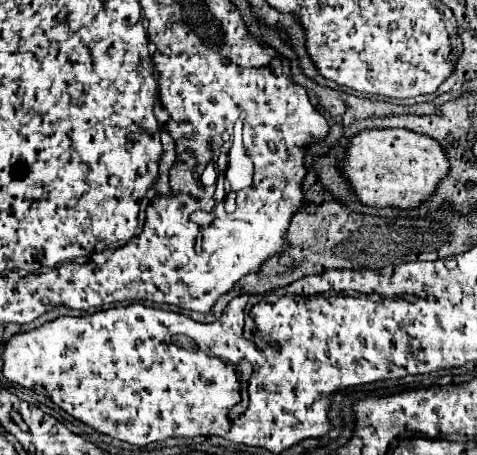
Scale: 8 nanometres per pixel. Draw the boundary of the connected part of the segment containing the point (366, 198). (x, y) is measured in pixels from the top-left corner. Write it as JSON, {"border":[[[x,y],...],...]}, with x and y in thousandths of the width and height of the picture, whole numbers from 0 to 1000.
{"border":[[[767,281],[767,286],[751,290],[730,312],[725,338],[713,356],[717,387],[730,396],[742,431],[759,448],[784,453],[784,457],[826,453],[839,462],[876,457],[885,444],[893,444],[914,422],[914,404],[939,387],[939,374],[943,374],[943,356],[939,356],[935,330],[910,303],[901,303],[893,295],[864,290],[864,286],[847,286],[847,281],[805,281],[805,286]]]}

